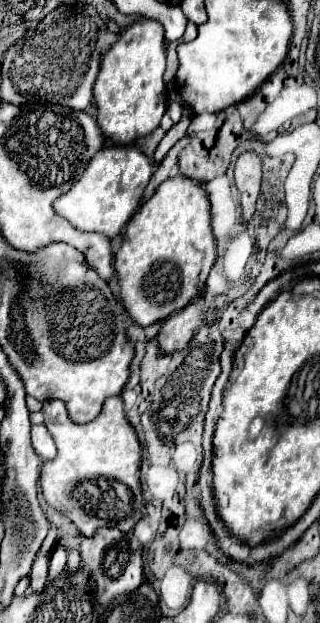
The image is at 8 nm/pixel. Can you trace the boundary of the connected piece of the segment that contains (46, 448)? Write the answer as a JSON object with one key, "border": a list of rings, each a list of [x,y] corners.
{"border":[[[37,424],[32,427],[31,440],[35,452],[41,456],[41,460],[51,460],[57,450],[55,450],[55,442],[53,438],[49,436],[47,428],[43,424]]]}

